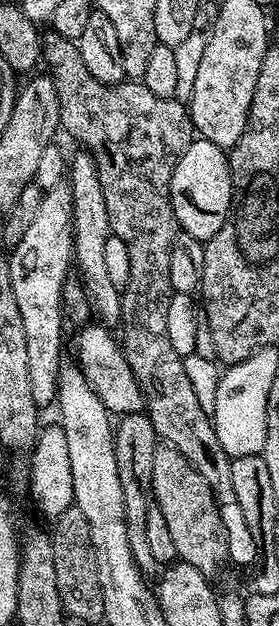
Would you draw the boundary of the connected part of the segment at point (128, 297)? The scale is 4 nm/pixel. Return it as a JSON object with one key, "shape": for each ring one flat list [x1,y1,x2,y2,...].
{"shape":[[48,31,43,36,42,63,47,64,46,71,57,86,57,102,59,103,59,123,62,131,76,136,82,147,91,153,97,166,97,174,101,178,101,191,105,194,105,210,109,210,109,226,112,236,121,238,129,249,129,282,121,294,122,314,120,316,121,347,126,354,126,361,133,370,134,377,143,390,145,413,152,420,158,437,176,448,186,456,191,465,206,480,219,504,224,533,228,539,228,557,234,564,250,567,256,557,255,543,251,532,247,531,241,506,237,503,237,494,233,489,232,457,224,452,224,447,217,439,214,421,210,413,201,407,197,394,186,377,182,356,169,342,166,333,166,319,169,310,169,298,173,294,169,273,169,253,173,250,173,242,181,231,171,205,171,179,173,170,185,154,196,135,191,124,191,113,184,101,176,98,157,98,153,90,149,90,142,82,124,82,122,84,106,84,93,78,85,68,85,61,79,53,76,41,61,38,56,32]]}

